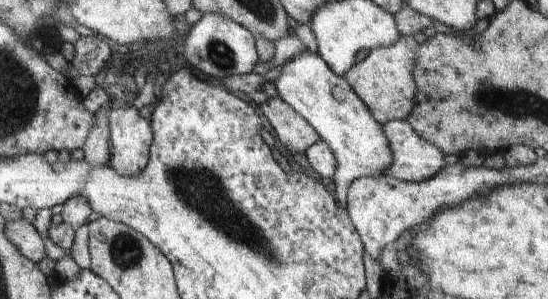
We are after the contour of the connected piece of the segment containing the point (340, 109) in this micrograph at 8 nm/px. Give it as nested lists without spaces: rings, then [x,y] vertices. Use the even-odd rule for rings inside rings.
[[[308,49],[301,56],[296,57],[282,66],[282,74],[274,82],[280,97],[296,113],[299,113],[316,130],[316,133],[328,144],[330,151],[336,158],[336,171],[333,175],[335,181],[335,200],[342,209],[347,207],[347,193],[350,184],[361,177],[384,176],[385,170],[393,163],[393,151],[385,136],[383,127],[368,111],[364,102],[356,95],[350,84],[337,76],[321,58],[319,54],[312,54]]]

